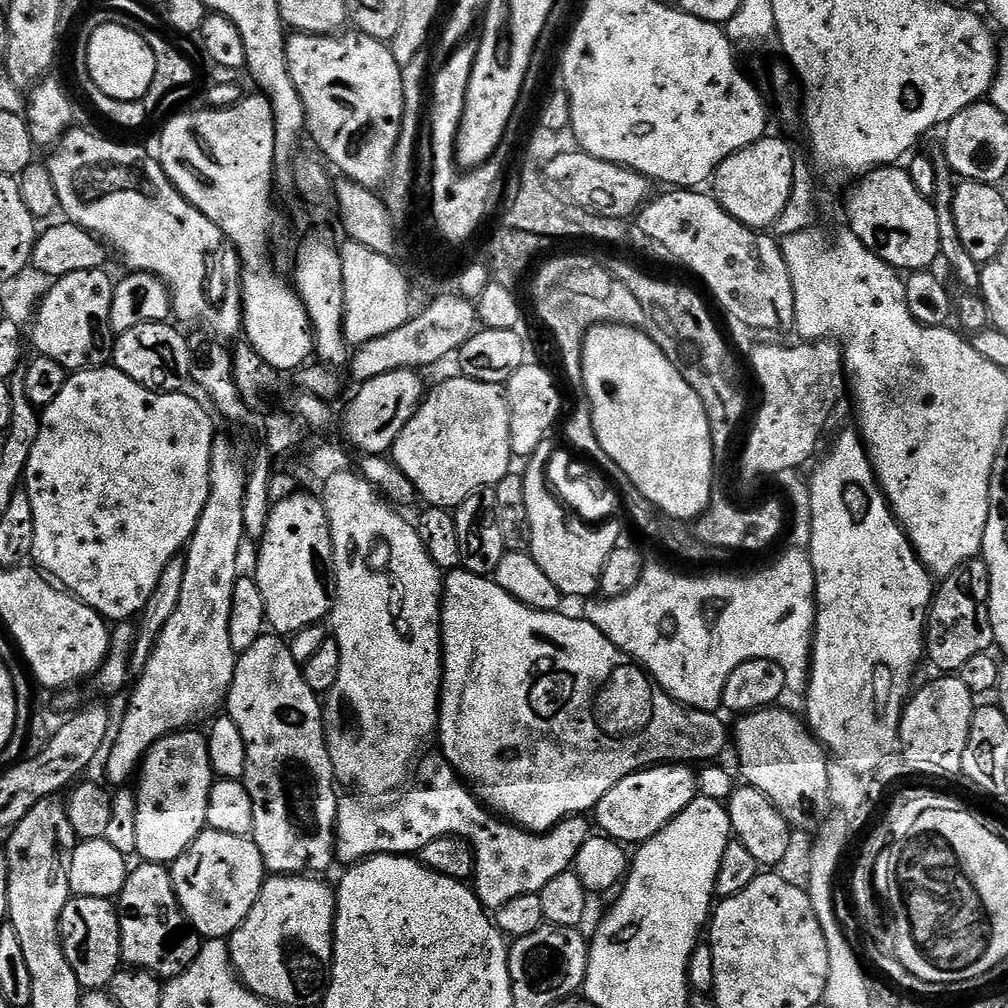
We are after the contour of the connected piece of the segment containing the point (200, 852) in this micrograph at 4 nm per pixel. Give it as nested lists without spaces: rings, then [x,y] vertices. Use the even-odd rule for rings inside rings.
[[[206,830],[170,865],[184,917],[201,938],[223,940],[242,926],[264,889],[266,869],[255,840]]]

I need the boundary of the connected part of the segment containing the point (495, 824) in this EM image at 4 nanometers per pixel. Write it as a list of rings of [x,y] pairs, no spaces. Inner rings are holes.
[[[425,755],[419,761],[414,772],[416,785],[409,787],[397,804],[377,812],[360,804],[339,809],[336,817],[336,860],[339,863],[351,866],[372,856],[412,856],[435,840],[467,840],[476,855],[474,891],[488,910],[498,910],[516,898],[537,895],[550,886],[554,878],[575,865],[578,850],[590,835],[583,815],[569,816],[548,832],[525,832],[489,812],[456,775],[446,757],[435,755]]]

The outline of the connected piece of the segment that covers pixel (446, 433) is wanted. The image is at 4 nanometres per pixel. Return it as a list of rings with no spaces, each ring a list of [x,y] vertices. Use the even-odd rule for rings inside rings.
[[[453,375],[453,380],[444,380],[436,389],[425,395],[424,403],[406,422],[402,434],[390,453],[391,459],[414,482],[416,495],[425,505],[433,508],[455,510],[466,498],[483,488],[492,488],[513,467],[514,457],[510,446],[510,410],[505,389],[498,384],[472,380],[468,376]]]

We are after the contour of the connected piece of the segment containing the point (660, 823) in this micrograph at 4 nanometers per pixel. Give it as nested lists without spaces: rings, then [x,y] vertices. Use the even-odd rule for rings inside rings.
[[[669,762],[630,773],[596,803],[594,817],[596,816],[596,824],[600,827],[597,829],[617,844],[647,845],[669,822],[678,818],[678,814],[682,814],[686,806],[696,800],[698,776],[688,768],[691,767],[684,762]]]

